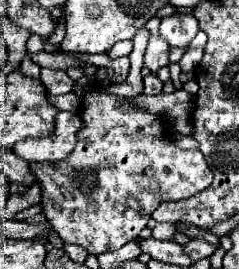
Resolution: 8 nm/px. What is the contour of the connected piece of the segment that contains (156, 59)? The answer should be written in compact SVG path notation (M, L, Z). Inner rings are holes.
M151 18L145 28L149 30L149 42L145 50L145 66L155 74L161 66L169 64L169 44L159 34L159 18Z

